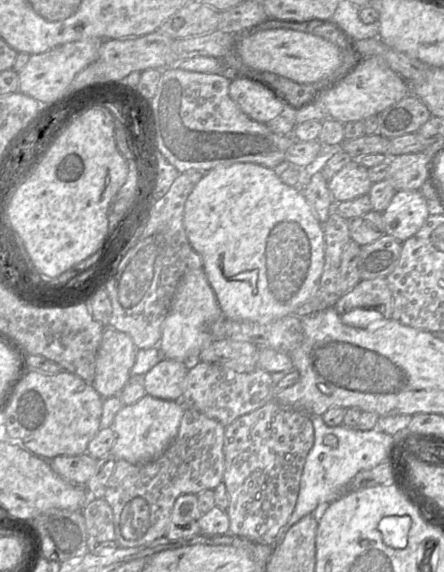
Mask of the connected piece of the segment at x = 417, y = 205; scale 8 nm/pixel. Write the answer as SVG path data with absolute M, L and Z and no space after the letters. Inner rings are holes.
M398 190L382 212L385 234L404 242L420 230L428 216L426 199L419 190Z

